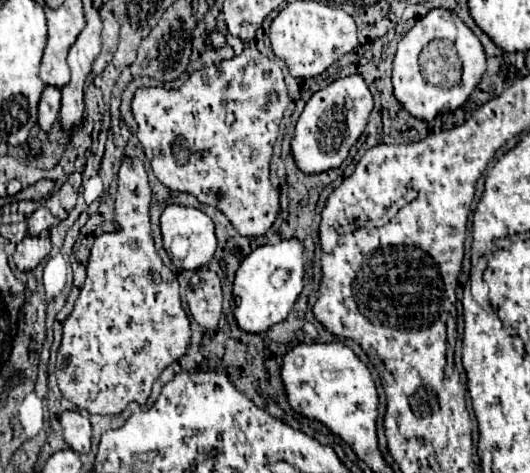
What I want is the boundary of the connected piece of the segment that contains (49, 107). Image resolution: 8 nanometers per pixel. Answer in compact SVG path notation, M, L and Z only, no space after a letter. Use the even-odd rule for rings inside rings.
M45 87L39 101L39 127L43 131L49 131L57 121L59 103L61 103L61 91L57 87Z

